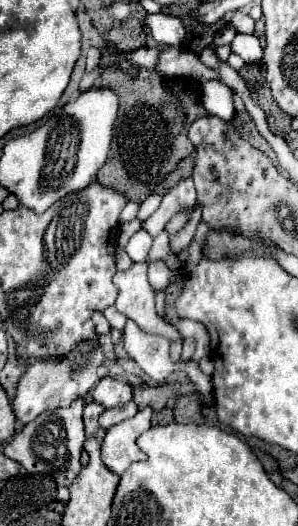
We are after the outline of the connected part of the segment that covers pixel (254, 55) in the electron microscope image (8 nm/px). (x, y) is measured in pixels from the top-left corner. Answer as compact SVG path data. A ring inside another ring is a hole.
M236 34L232 40L232 52L240 54L246 62L258 62L262 58L262 48L254 34Z

